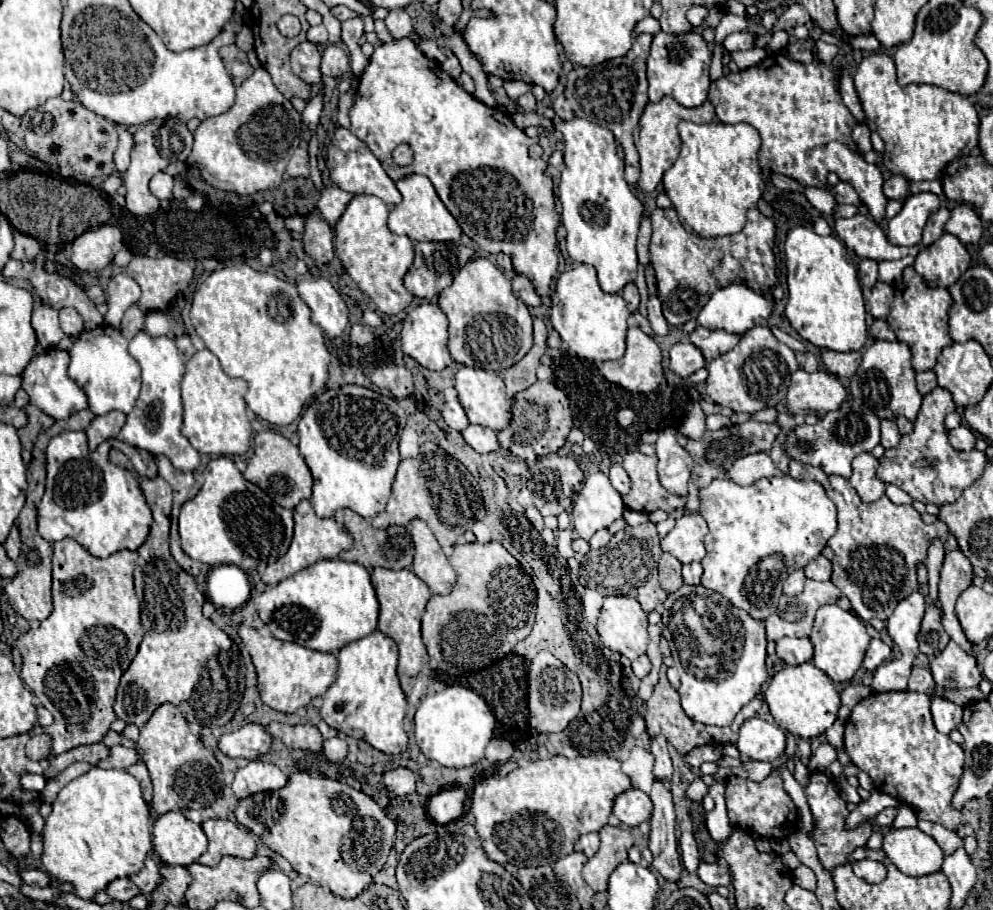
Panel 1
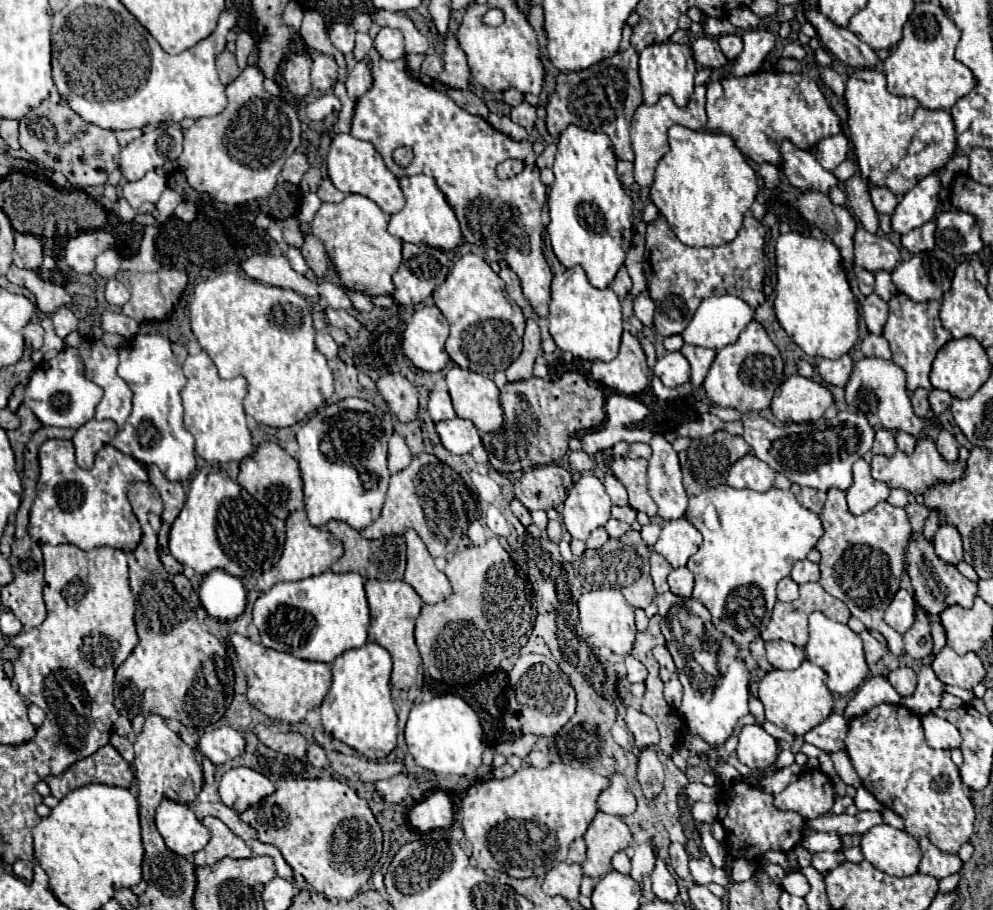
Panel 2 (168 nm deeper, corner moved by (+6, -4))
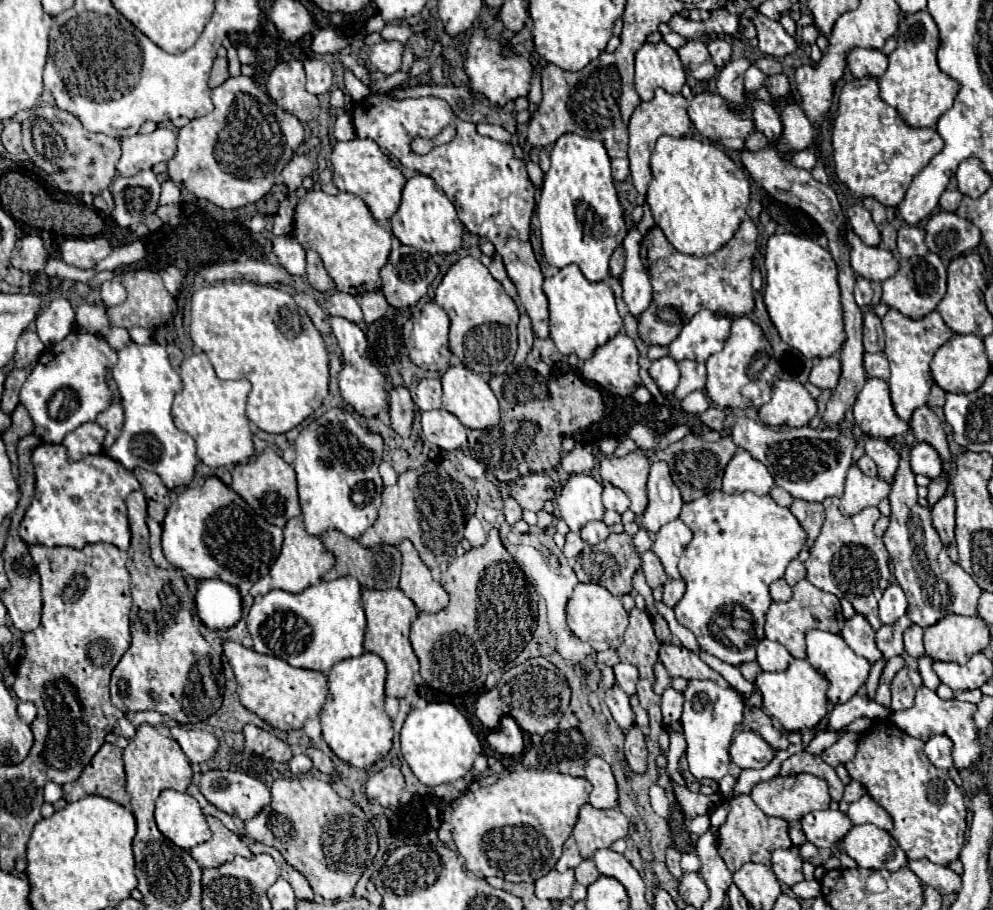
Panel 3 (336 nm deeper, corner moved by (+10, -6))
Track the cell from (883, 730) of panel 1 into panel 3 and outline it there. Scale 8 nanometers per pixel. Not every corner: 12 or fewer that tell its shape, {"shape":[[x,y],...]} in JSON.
{"shape":[[889,720],[845,764],[909,860],[965,842],[959,788]]}

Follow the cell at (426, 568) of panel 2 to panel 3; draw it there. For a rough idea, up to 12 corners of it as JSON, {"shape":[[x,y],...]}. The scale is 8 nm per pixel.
{"shape":[[409,540],[399,544],[403,570],[399,588],[427,614],[447,604]]}

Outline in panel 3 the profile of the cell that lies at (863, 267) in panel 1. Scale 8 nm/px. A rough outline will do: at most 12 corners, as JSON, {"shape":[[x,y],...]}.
{"shape":[[865,278],[855,282],[855,302],[869,306],[873,298],[871,284]]}

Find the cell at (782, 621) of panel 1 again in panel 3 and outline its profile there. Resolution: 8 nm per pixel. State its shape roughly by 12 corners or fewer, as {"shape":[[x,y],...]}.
{"shape":[[797,582],[793,598],[771,602],[765,638],[805,658],[805,632],[839,634],[839,598]]}

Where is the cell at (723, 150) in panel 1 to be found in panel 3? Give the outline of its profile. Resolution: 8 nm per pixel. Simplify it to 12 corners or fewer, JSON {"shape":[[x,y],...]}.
{"shape":[[661,136],[647,202],[675,250],[733,238],[749,178],[725,152]]}

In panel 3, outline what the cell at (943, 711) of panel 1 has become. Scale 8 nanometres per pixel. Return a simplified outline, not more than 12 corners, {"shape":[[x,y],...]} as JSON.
{"shape":[[933,736],[923,752],[935,768],[953,768],[951,742]]}

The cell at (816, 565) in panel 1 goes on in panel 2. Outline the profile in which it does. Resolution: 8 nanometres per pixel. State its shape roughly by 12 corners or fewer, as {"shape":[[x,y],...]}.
{"shape":[[799,560],[791,578],[797,584],[819,582],[819,566]]}

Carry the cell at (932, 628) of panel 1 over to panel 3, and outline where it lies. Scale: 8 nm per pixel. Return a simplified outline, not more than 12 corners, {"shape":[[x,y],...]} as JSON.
{"shape":[[909,626],[903,634],[905,652],[913,658],[925,654],[923,628]]}

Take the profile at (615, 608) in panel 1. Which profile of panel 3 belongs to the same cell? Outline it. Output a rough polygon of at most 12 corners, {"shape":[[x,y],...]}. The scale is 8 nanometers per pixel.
{"shape":[[579,582],[567,624],[595,650],[621,644],[629,616],[617,596]]}

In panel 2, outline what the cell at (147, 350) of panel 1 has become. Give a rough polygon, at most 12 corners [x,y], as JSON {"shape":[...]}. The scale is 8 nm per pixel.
{"shape":[[161,334],[119,348],[133,412],[111,446],[167,480],[195,472],[185,351]]}

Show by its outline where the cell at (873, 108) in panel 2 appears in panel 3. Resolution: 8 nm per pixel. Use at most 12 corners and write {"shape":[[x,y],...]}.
{"shape":[[873,78],[843,86],[835,170],[857,198],[899,206],[941,152]]}

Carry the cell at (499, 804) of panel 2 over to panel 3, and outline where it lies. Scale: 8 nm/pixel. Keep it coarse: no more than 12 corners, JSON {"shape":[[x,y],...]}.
{"shape":[[521,770],[467,790],[451,834],[475,876],[555,868],[591,784]]}

